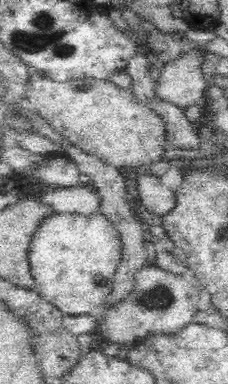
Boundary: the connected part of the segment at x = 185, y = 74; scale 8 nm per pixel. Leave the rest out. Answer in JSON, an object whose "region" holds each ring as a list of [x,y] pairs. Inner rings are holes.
{"region":[[[190,51],[178,61],[161,65],[160,77],[154,83],[155,97],[181,111],[200,104],[210,84],[202,71],[203,59],[207,55],[205,51]]]}

